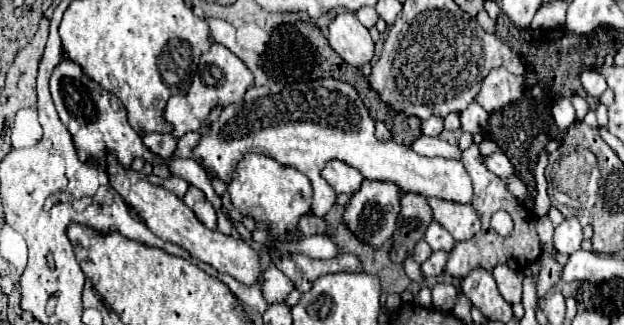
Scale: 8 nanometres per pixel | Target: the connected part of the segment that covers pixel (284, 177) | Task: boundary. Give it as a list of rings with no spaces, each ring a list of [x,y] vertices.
[[[246,156],[238,168],[234,180],[228,184],[228,194],[236,210],[244,216],[252,216],[256,222],[266,222],[276,236],[294,232],[300,216],[310,210],[312,186],[310,180],[294,168],[282,168],[278,162],[266,156]]]

